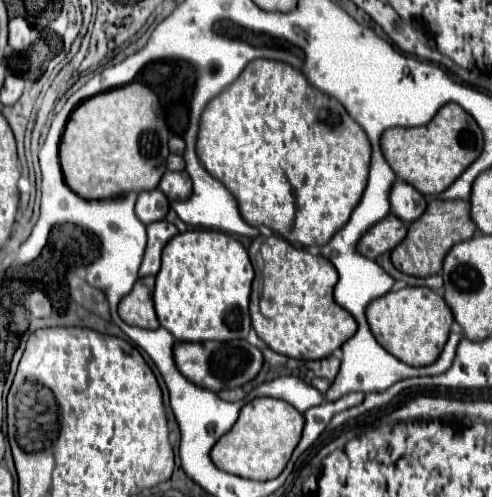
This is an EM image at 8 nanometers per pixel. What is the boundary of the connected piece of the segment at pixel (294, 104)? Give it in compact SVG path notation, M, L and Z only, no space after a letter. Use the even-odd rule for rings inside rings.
M254 60L238 78L238 82L234 82L230 88L226 88L222 94L218 94L216 98L212 98L208 102L208 106L202 112L202 120L200 120L200 132L198 132L198 142L196 142L196 152L198 158L202 160L202 164L206 166L206 170L218 178L238 200L240 206L240 214L242 218L250 224L250 226L268 226L274 232L278 232L280 236L284 236L288 242L292 244L300 244L300 246L324 246L350 218L352 210L356 208L356 204L362 198L362 192L366 188L366 180L368 180L368 168L370 168L370 156L372 156L372 148L370 148L370 140L366 136L366 132L362 130L362 126L358 126L356 120L352 120L352 116L346 112L346 108L332 96L318 92L308 80L306 76L292 68L286 62L276 62L276 60ZM320 110L328 110L328 116L320 118Z

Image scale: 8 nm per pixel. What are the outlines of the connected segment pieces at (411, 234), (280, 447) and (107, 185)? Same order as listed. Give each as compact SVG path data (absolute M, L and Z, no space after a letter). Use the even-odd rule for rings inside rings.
M436 198L428 204L428 210L424 212L424 216L410 226L406 240L392 250L392 264L400 272L418 276L418 278L438 274L442 270L444 256L450 252L450 248L458 242L470 240L470 236L474 236L474 234L476 234L476 224L470 216L468 200L448 200L446 202L446 200ZM418 226L420 226L420 230L416 232Z
M256 398L240 410L240 416L232 430L216 442L210 452L212 462L220 470L234 476L250 480L272 480L286 468L296 444L300 442L302 428L304 416L288 402L276 398Z
M132 82L122 88L114 88L98 96L92 96L90 100L84 100L70 114L70 120L66 124L60 142L60 164L64 180L70 186L70 190L78 192L86 200L104 200L126 192L144 192L158 188L160 178L166 172L166 158L170 150L168 150L168 130L164 130L156 120L154 112L156 100L158 100L156 94L148 86Z

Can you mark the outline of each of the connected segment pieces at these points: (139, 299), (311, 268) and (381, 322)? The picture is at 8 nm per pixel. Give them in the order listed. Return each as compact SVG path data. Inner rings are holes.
M136 282L132 292L122 298L118 306L118 314L126 324L140 326L140 328L158 328L158 318L154 312L154 302L152 302L152 292L146 284Z
M258 236L251 243L248 253L255 272L251 291L258 293L250 295L252 328L274 352L296 360L322 360L354 336L358 326L354 316L332 298L336 268L330 260L298 250L278 236ZM259 252L264 260L257 260Z
M406 286L402 290L392 290L382 298L376 298L368 304L366 318L376 340L390 354L410 366L432 364L440 356L454 322L452 310L446 300L426 286Z

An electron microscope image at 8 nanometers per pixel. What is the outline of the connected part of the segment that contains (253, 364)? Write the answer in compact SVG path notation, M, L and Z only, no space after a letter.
M234 340L234 342L200 342L200 344L176 344L174 358L178 370L194 384L208 388L212 392L230 390L248 384L258 376L262 370L264 358L258 346L252 346L248 340Z

